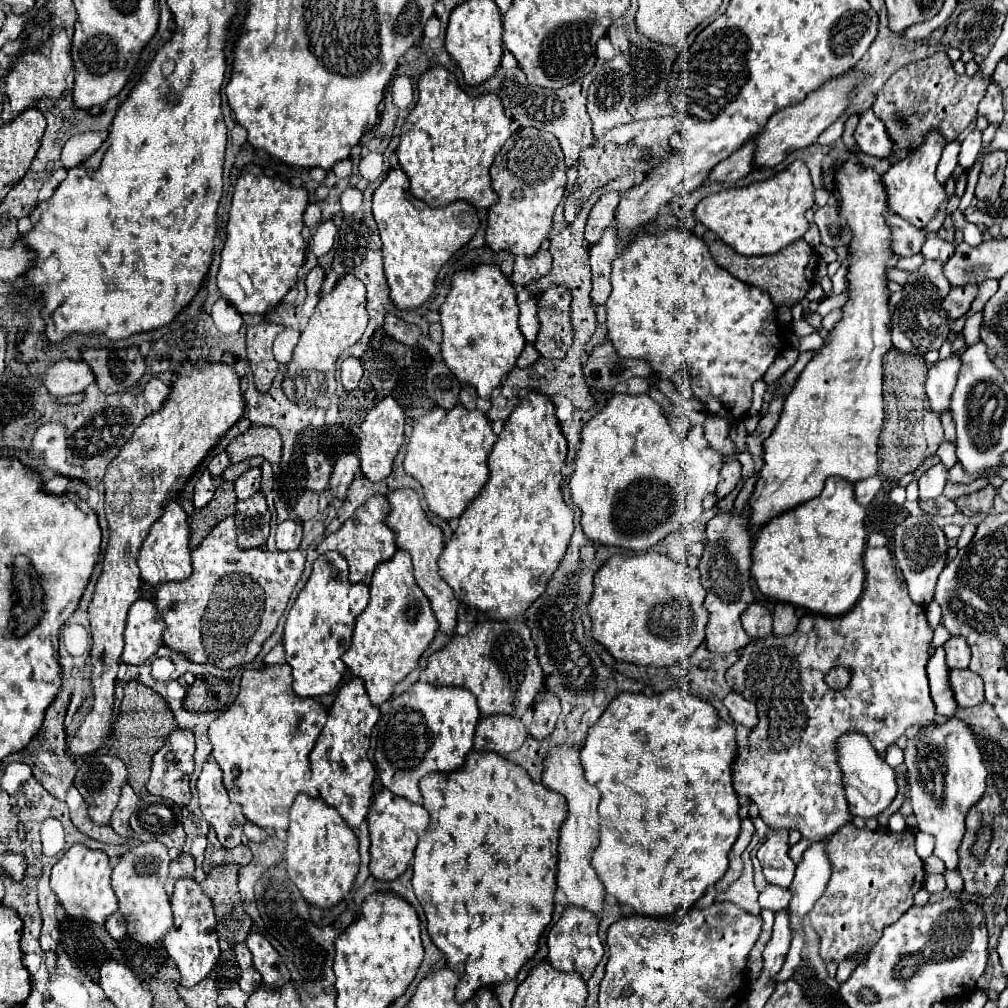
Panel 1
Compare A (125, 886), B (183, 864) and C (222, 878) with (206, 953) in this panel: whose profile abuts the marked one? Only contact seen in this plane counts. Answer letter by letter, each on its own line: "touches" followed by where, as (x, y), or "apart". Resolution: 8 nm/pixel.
A: touches (172, 915)
B: touches (176, 882)
C: touches (213, 909)

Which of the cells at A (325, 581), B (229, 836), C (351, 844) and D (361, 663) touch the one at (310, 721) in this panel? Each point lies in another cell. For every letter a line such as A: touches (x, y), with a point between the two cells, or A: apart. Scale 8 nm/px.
A: touches (292, 682)
B: touches (227, 791)
C: touches (303, 794)
D: apart

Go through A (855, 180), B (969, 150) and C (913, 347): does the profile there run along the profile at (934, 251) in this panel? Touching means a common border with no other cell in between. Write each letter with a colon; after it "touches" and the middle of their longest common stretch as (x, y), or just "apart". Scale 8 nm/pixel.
A: apart
B: apart
C: touches (935, 260)

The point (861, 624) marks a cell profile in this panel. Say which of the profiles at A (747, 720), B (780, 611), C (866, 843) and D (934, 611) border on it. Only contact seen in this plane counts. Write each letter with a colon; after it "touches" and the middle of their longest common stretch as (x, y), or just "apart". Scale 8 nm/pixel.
A: touches (751, 702)
B: touches (789, 633)
C: touches (837, 831)
D: touches (927, 620)

